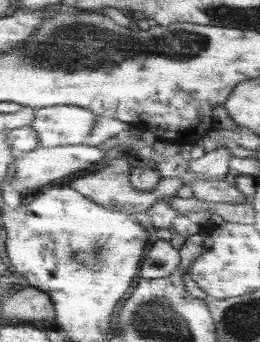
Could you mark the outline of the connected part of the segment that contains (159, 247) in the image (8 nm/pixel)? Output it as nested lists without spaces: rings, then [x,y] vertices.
[[[156,239],[142,265],[142,279],[162,279],[176,273],[180,265],[180,251],[170,241]]]

